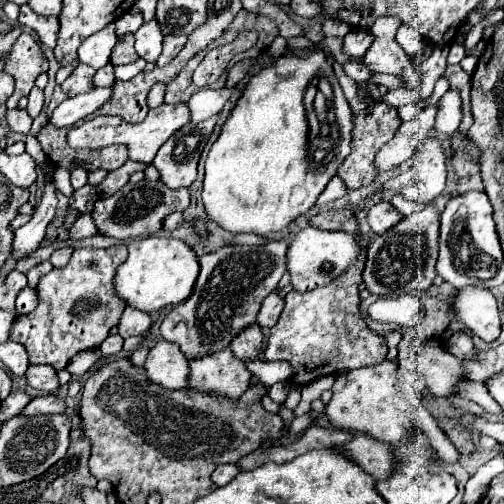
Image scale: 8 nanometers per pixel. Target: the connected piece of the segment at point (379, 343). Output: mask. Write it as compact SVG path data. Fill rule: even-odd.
M364 260L356 262L352 270L336 278L336 282L316 288L312 292L288 292L286 306L278 318L278 324L270 330L266 360L288 360L294 366L292 382L306 386L312 380L328 374L338 374L346 368L374 366L386 360L386 342L368 328L360 314L360 284ZM350 312L350 316L348 316Z

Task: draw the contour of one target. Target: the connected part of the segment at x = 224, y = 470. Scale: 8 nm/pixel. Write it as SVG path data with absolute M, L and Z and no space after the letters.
M222 464L212 472L212 482L216 486L226 486L228 482L232 482L232 478L236 478L240 474L240 466L238 464Z

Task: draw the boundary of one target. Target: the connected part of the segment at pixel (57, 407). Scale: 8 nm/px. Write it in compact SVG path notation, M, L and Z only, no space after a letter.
M48 394L48 396L38 396L34 398L22 414L62 414L66 412L66 402L64 398L56 396L56 394Z

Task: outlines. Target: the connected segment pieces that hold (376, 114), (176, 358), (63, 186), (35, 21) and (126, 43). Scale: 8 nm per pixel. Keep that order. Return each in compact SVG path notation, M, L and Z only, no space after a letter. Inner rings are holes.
M376 102L374 110L368 112L368 114L362 114L362 116L354 116L354 134L352 134L352 152L350 156L342 162L340 170L338 170L338 176L344 180L344 184L348 188L362 188L362 186L368 186L376 180L376 176L380 174L374 166L374 158L378 154L378 150L394 138L396 130L400 128L400 116L396 112L394 106L388 106L384 102Z
M160 340L148 352L144 370L152 382L156 382L168 390L180 390L186 386L188 362L176 342Z
M56 168L54 170L54 184L56 188L66 196L66 198L72 198L74 194L74 188L70 184L70 172L66 168Z
M24 4L20 8L18 24L36 30L36 34L44 46L48 46L48 48L56 46L56 38L58 38L58 18L56 16L40 16L40 14L32 12L32 8L28 4Z
M124 34L122 38L118 38L114 50L112 50L112 58L110 62L114 66L120 66L120 64L130 64L130 62L136 62L138 60L138 54L134 50L134 36L132 34Z

